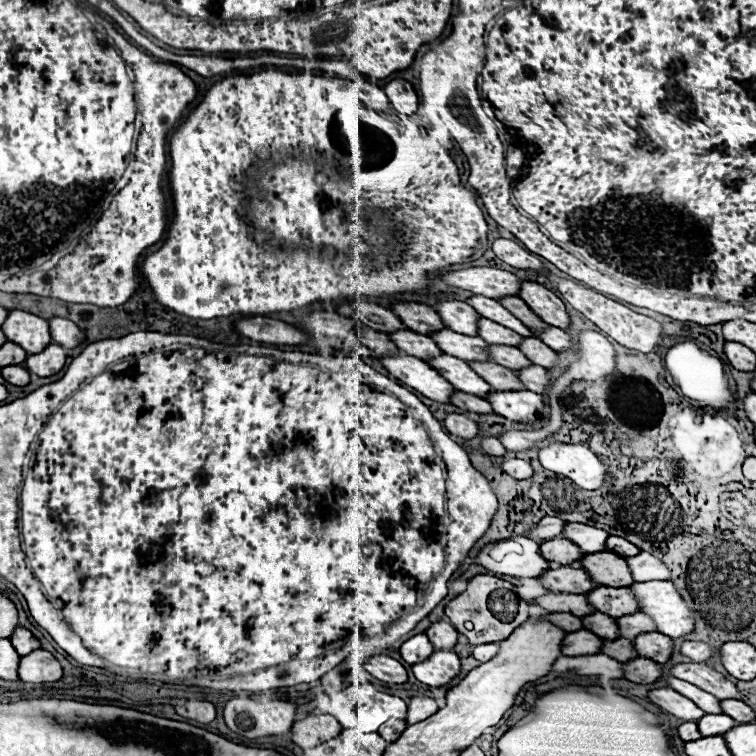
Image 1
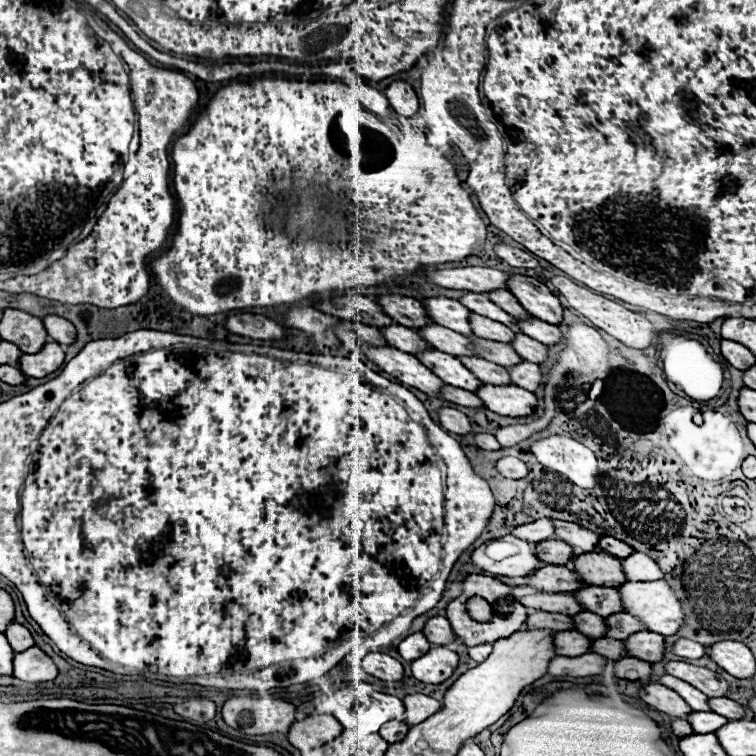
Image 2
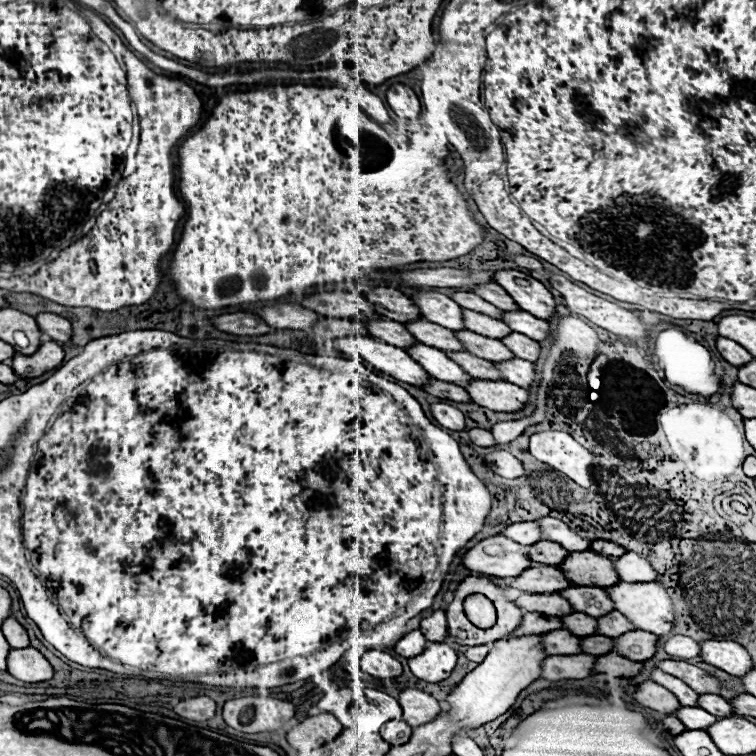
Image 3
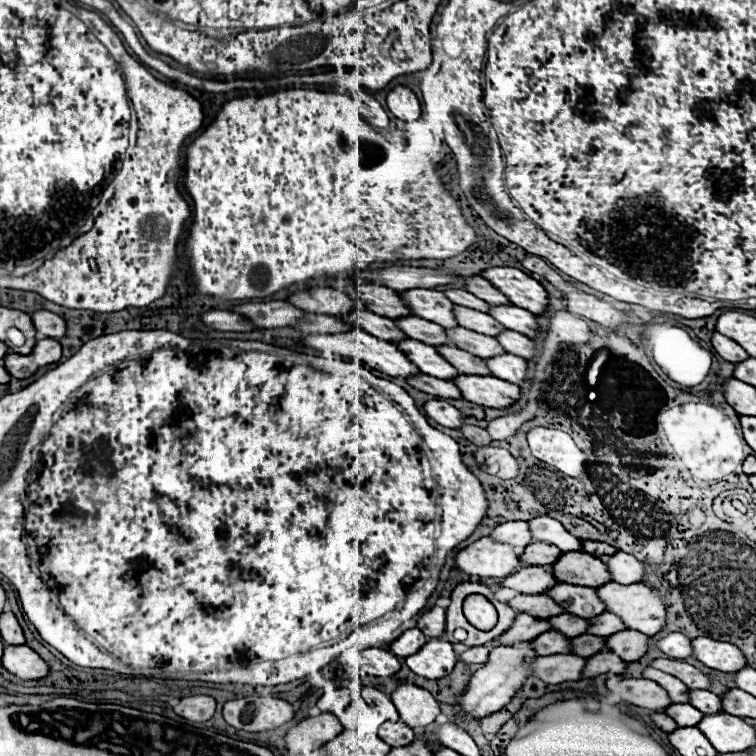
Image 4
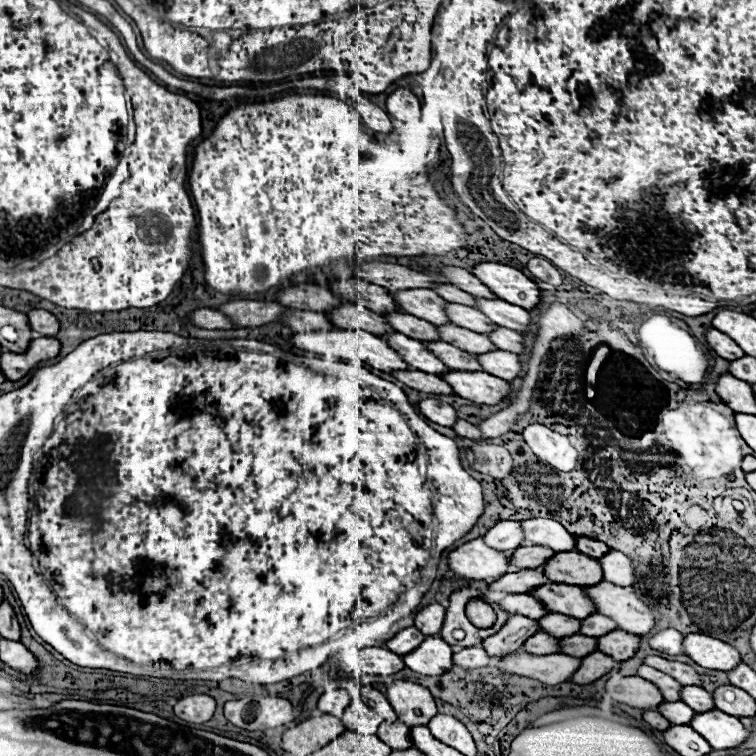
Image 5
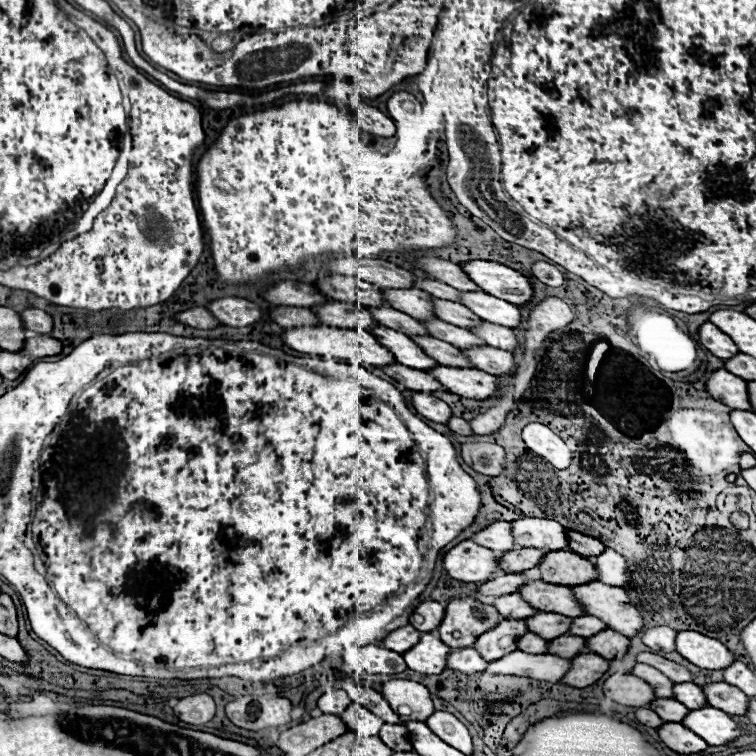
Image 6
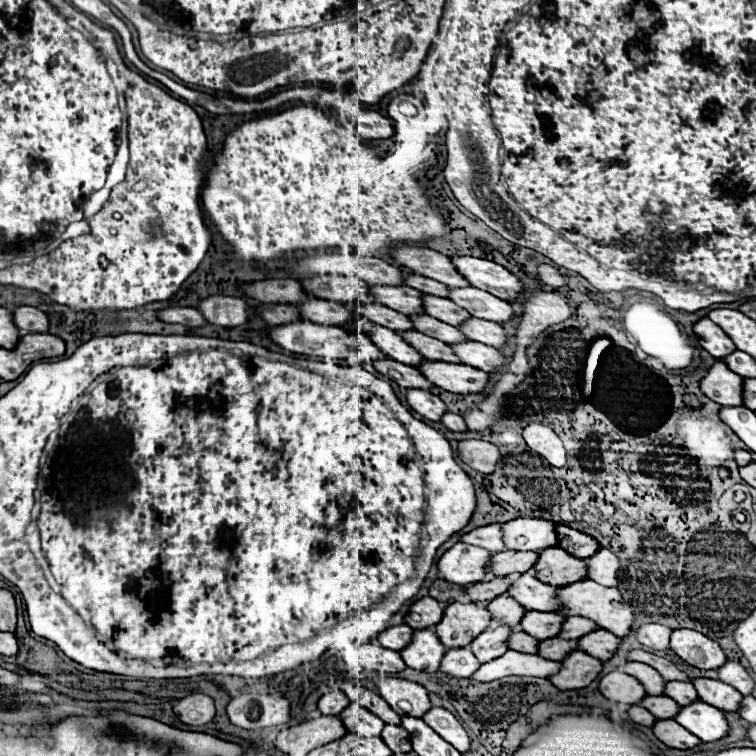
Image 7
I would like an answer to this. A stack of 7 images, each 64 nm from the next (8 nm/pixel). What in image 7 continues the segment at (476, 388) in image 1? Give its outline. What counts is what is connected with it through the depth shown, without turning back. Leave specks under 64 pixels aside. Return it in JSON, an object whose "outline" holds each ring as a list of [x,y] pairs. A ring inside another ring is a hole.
{"outline":[[[356,322],[354,328],[368,334],[372,342],[376,342],[376,346],[380,346],[380,350],[388,354],[388,358],[396,358],[396,362],[404,362],[406,366],[420,366],[426,360],[402,336],[398,336],[394,330],[386,326],[380,326],[374,322]]]}

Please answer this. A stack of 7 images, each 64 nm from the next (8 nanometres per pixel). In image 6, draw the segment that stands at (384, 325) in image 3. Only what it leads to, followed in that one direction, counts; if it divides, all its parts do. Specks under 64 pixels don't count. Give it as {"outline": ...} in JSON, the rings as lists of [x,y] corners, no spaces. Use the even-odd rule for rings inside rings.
{"outline":[[[328,302],[328,306],[316,306],[312,308],[314,314],[318,314],[320,322],[334,328],[376,328],[380,326],[370,310],[358,302]]]}

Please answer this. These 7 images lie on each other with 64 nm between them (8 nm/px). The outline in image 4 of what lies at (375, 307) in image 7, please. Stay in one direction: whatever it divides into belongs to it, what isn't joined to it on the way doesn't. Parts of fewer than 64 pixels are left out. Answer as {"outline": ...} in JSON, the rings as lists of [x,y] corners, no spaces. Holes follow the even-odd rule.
{"outline":[[[408,316],[408,318],[398,318],[396,324],[400,326],[400,330],[404,330],[404,334],[408,334],[408,338],[428,342],[430,346],[452,346],[444,328],[434,322],[422,320],[418,316]]]}

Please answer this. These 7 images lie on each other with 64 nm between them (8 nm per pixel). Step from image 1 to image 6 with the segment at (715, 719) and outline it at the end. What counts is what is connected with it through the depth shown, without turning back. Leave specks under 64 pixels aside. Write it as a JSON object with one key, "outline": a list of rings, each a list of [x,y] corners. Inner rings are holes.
{"outline":[[[658,698],[650,704],[650,708],[656,710],[656,714],[664,718],[664,722],[682,722],[688,714],[688,708],[684,704],[680,704],[678,700],[670,700],[670,698]]]}

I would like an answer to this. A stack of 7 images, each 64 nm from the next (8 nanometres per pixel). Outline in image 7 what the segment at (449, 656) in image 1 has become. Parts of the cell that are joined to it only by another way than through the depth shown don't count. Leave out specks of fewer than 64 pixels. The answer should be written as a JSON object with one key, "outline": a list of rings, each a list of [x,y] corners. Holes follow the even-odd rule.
{"outline":[[[416,630],[412,642],[400,654],[408,668],[434,674],[440,670],[440,658],[444,656],[444,650],[448,648],[432,630]]]}

